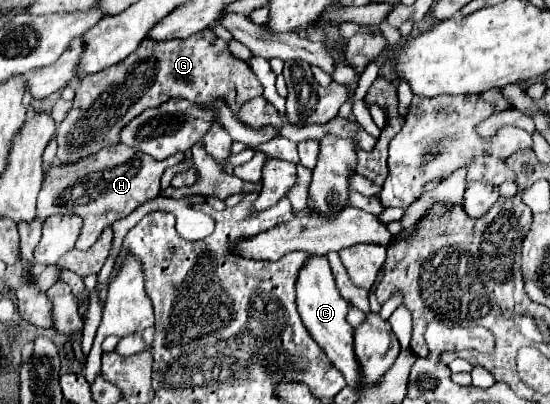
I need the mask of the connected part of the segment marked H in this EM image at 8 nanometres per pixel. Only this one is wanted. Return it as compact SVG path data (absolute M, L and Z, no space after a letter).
M112 144L88 158L82 158L78 162L68 164L54 164L46 174L42 182L42 190L38 194L38 206L36 206L36 218L32 222L20 222L20 252L22 256L34 264L32 250L40 240L40 228L46 216L54 214L76 214L82 218L82 230L75 247L79 250L88 250L100 232L106 226L112 226L112 222L126 218L134 208L144 204L146 200L152 200L160 192L160 176L166 168L178 164L184 158L184 154L174 154L172 158L166 158L162 162L154 160L148 154L140 154L140 150L132 150L124 144Z

